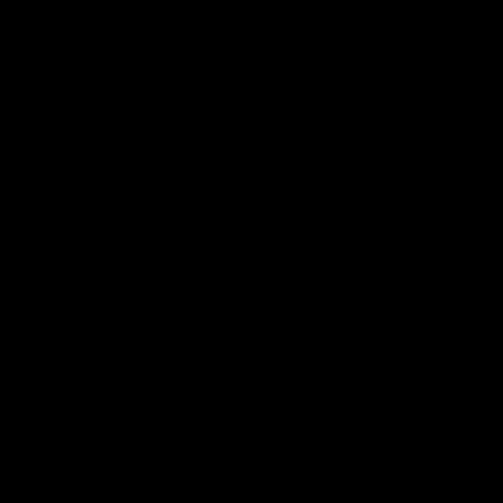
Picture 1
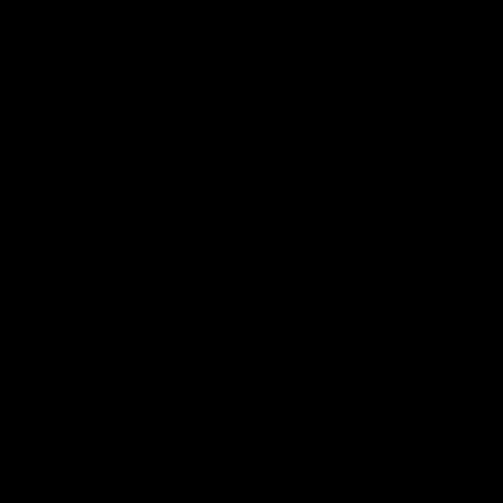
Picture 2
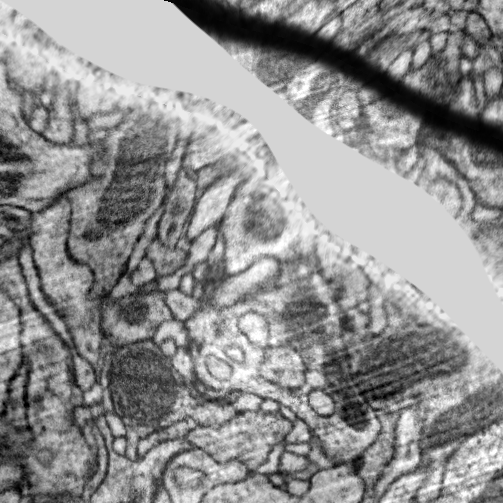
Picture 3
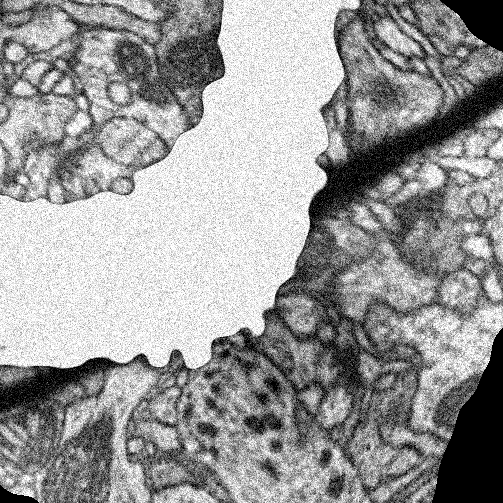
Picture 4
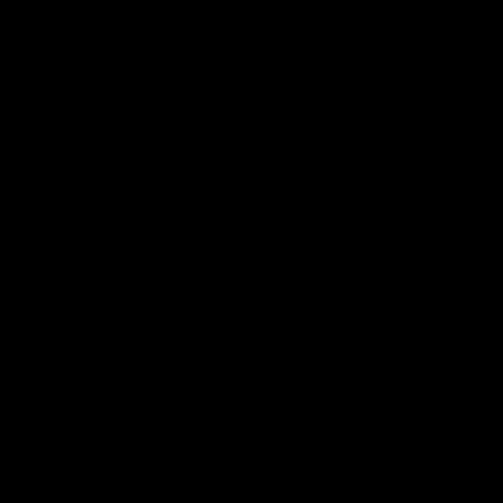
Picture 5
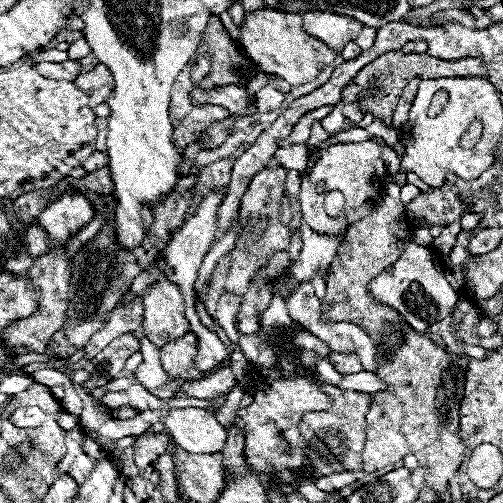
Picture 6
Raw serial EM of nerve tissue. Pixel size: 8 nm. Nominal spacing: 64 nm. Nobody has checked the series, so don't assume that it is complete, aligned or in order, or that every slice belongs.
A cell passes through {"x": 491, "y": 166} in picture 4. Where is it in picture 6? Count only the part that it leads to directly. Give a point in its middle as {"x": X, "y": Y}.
{"x": 67, "y": 421}

